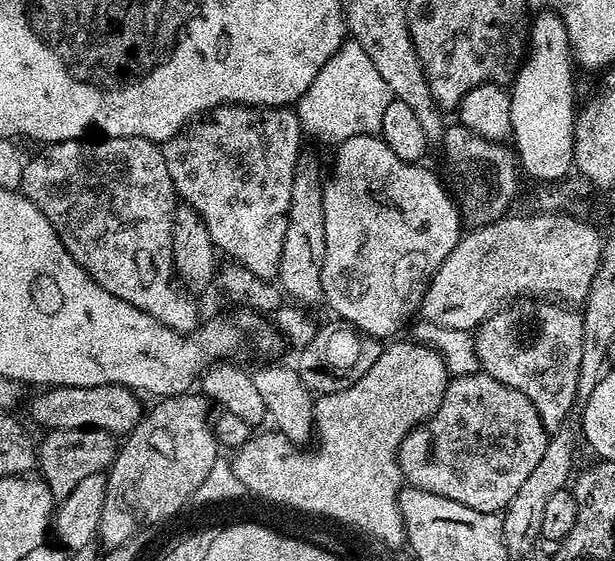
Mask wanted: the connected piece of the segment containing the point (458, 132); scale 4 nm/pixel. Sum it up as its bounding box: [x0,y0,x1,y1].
[438,124,522,228]

